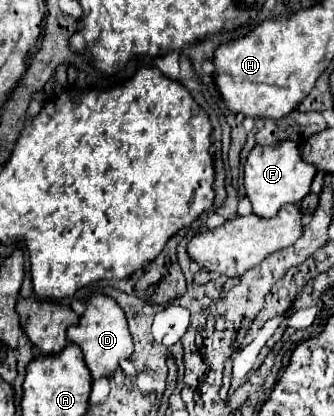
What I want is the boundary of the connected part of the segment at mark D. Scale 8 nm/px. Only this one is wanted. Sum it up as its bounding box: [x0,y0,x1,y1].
[68,294,134,380]

